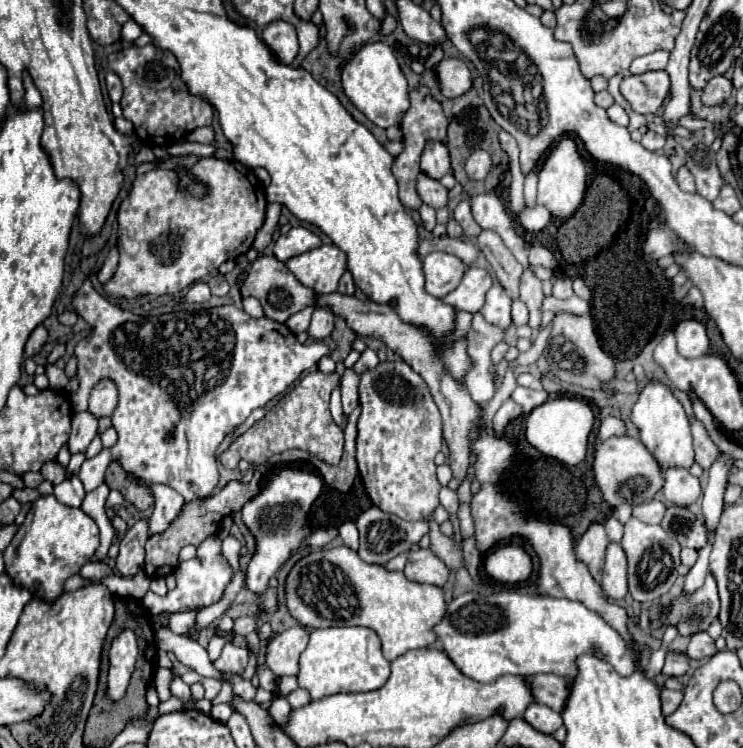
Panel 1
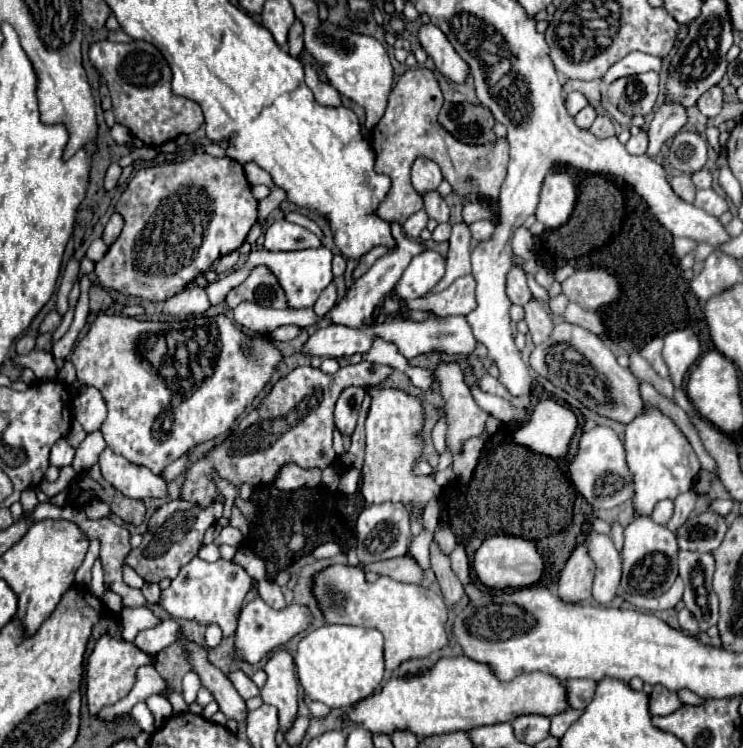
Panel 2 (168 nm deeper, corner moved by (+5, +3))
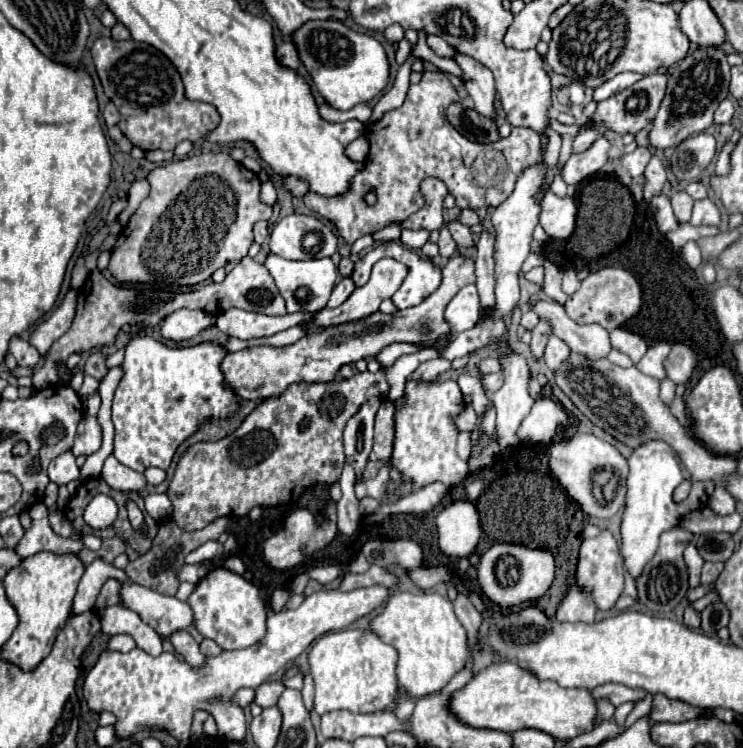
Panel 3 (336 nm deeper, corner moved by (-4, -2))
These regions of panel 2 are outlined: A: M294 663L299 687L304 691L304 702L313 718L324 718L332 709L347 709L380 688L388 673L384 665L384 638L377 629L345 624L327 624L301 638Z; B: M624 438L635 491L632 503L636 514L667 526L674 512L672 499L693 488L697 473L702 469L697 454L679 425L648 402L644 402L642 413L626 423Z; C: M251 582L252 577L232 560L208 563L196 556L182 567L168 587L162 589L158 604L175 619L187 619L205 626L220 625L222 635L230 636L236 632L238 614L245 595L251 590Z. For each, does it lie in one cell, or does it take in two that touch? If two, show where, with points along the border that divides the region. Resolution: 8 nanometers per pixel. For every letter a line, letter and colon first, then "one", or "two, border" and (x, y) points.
A: two, border (305, 695), (313, 700), (323, 702), (331, 709)
B: two, border (671, 500), (668, 498), (660, 500), (647, 515)
C: one

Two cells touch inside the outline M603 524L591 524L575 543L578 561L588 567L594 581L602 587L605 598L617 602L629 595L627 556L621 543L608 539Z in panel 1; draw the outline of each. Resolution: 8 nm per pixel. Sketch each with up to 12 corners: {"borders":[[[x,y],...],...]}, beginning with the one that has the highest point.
{"borders":[[[591,524],[575,543],[578,561],[601,582],[608,539],[603,524]],[[609,542],[601,582],[605,598],[629,595],[627,556],[621,543]]]}

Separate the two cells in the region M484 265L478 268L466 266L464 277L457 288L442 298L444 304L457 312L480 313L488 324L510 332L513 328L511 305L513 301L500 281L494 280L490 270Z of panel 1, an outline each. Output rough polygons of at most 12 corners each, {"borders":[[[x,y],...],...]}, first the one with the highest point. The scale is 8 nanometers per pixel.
{"borders":[[[466,266],[442,298],[457,312],[480,313],[492,287],[490,270]],[[494,280],[480,314],[510,332],[513,301]]]}

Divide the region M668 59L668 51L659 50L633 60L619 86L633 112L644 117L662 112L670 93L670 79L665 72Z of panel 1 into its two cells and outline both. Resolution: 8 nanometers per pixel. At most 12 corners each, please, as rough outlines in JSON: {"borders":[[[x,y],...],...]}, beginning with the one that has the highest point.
{"borders":[[[659,50],[634,59],[629,75],[665,70],[669,53]],[[665,70],[624,74],[619,90],[633,112],[662,112]]]}

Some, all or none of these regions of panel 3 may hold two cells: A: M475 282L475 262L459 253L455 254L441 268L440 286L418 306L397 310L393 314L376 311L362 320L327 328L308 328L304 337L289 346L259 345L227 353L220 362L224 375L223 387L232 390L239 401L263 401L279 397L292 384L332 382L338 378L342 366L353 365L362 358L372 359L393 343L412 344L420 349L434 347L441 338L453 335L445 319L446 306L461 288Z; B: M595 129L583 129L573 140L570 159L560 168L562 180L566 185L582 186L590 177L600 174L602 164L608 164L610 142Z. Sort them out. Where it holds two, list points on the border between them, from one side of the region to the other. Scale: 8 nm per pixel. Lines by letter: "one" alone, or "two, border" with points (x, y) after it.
A: one
B: two, border (601, 133), (582, 152), (572, 153)

